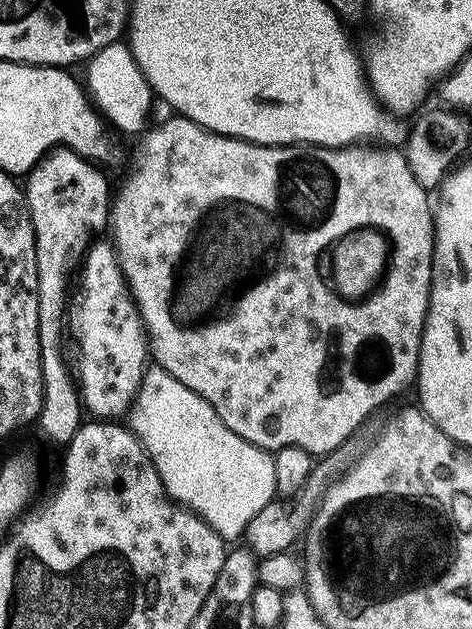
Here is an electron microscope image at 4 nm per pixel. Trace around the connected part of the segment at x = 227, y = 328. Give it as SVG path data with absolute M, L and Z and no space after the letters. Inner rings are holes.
M172 116L166 122L161 122L157 127L146 129L140 135L141 143L137 146L137 155L133 158L133 171L129 174L129 179L121 186L121 191L116 191L115 197L111 202L111 240L115 245L117 258L121 261L121 271L125 273L125 281L129 283L129 290L133 293L135 304L141 313L141 319L145 325L145 333L149 335L149 348L151 358L156 365L163 367L167 372L171 372L171 376L175 376L175 380L179 380L179 384L183 384L187 388L191 388L191 392L195 392L199 396L203 396L203 400L207 400L207 404L211 404L211 408L215 408L215 412L219 416L219 420L223 420L223 424L227 424L227 428L231 428L231 432L235 432L235 436L243 436L243 440L247 440L251 444L255 444L260 450L276 452L281 448L288 446L296 446L298 451L305 450L312 456L320 456L329 454L335 448L339 448L339 444L350 441L354 436L353 433L368 420L369 414L373 414L380 408L384 402L389 402L396 396L400 390L405 390L414 385L417 376L417 361L421 359L421 337L425 331L425 317L429 315L429 289L433 283L433 232L435 229L435 206L431 201L429 203L430 191L425 189L415 175L411 172L408 160L405 159L404 153L400 149L390 148L384 144L354 144L351 146L260 146L254 142L244 142L241 138L230 138L227 134L216 134L214 130L209 130L206 126L201 126L198 122L192 122L190 118L182 118L180 116ZM359 224L383 224L387 228L393 228L397 234L411 234L413 232L413 242L417 240L419 244L419 252L427 252L427 274L421 276L419 280L419 290L413 290L411 296L411 316L393 316L393 318L361 318L361 316L345 316L345 310L337 308L337 300L331 296L331 292L327 290L327 274L329 274L329 264L331 258L335 256L335 252L345 246L345 242L351 242L351 230L359 230Z

